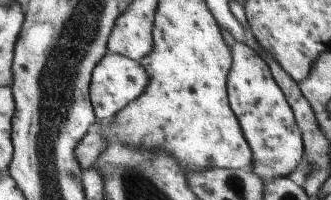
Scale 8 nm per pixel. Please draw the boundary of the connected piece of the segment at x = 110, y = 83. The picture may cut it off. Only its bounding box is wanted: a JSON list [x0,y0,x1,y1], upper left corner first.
[91,52,148,123]

